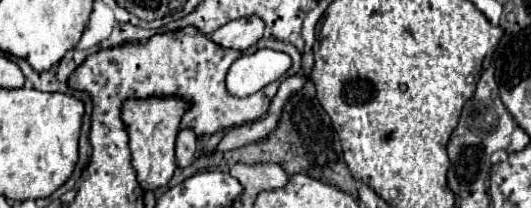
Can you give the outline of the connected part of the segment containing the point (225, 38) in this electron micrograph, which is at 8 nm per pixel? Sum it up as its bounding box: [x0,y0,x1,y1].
[213,19,263,51]

